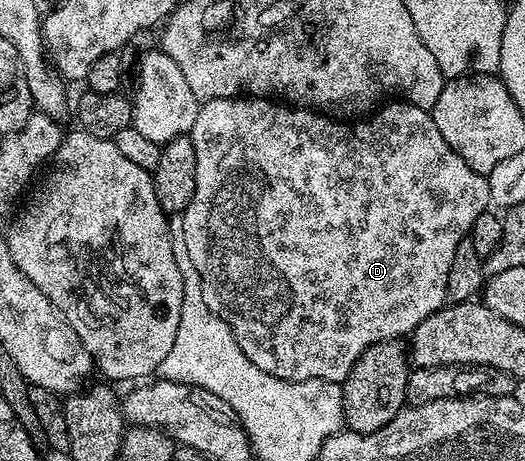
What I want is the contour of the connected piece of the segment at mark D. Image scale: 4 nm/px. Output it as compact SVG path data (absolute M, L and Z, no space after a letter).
M233 98L203 101L192 127L196 185L194 198L190 198L182 213L181 220L184 221L178 224L178 228L184 234L190 262L194 262L194 270L198 270L206 306L230 326L242 354L246 354L258 370L266 370L266 374L274 374L274 378L342 382L350 374L354 362L358 362L360 355L370 346L383 340L407 337L427 316L445 307L454 250L458 250L458 242L466 239L470 226L474 226L474 218L489 211L487 175L475 172L462 162L446 138L438 134L438 126L434 126L429 109L407 102L388 102L368 119L341 122L319 111L289 106L272 98Z

